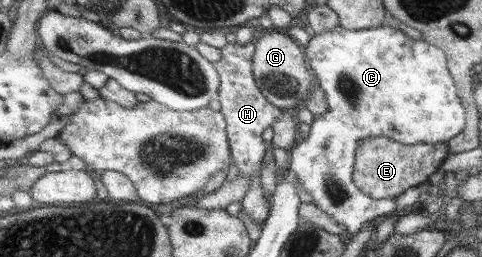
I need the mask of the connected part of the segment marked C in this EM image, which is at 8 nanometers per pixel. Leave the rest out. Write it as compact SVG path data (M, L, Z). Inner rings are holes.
M387 23L377 28L355 31L337 26L313 35L304 48L316 83L323 90L327 109L320 116L314 116L303 140L288 149L286 175L295 178L301 189L309 193L311 203L317 209L326 213L335 223L344 225L348 234L356 234L363 223L396 209L395 197L375 200L354 184L354 153L359 141L366 137L386 137L403 145L446 142L463 129L465 111L455 95L442 50L427 42L415 41L387 26Z

